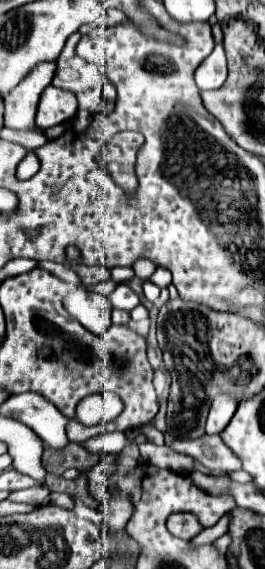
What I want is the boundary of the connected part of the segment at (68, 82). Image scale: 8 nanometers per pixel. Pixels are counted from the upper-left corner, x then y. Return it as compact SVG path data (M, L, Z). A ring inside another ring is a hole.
M79 32L69 36L61 56L55 62L57 70L53 76L53 86L75 92L75 94L83 92L87 88L93 88L95 82L101 78L95 64L89 64L75 54L75 46L77 46L79 38L81 38Z

